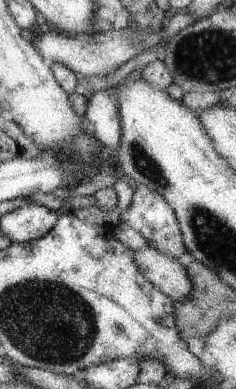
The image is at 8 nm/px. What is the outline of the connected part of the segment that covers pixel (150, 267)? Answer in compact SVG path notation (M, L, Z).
M147 245L135 252L135 263L143 277L174 302L181 302L192 293L186 261L179 261Z

